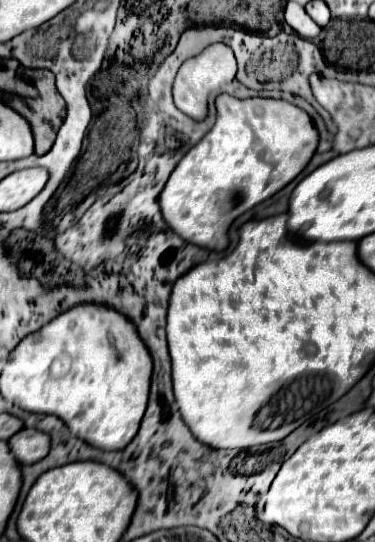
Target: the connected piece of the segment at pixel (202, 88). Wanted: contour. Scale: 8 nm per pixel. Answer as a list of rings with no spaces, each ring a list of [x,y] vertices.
[[[225,44],[207,46],[199,56],[185,60],[183,66],[179,68],[175,84],[173,84],[175,106],[193,120],[205,120],[205,116],[207,116],[207,98],[209,98],[211,90],[229,84],[235,78],[235,72],[237,72],[237,64],[235,64],[235,56],[233,56],[229,46],[225,46]]]

